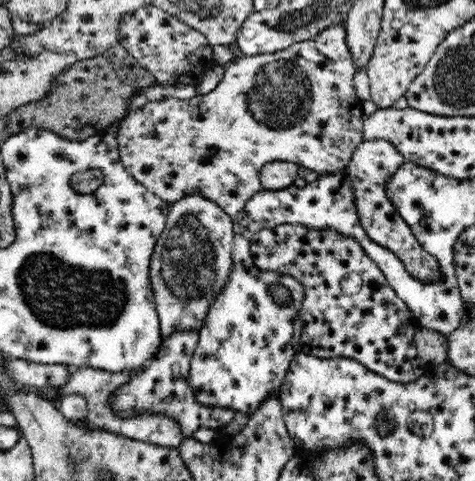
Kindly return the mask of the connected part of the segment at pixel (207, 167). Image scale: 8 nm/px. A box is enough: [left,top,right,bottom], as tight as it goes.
[118,23,363,217]

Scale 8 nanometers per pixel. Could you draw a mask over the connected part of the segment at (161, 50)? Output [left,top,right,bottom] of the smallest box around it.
[120,5,216,86]

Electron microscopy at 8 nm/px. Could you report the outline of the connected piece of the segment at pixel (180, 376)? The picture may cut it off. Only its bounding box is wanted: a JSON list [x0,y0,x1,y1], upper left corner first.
[112,330,235,438]

